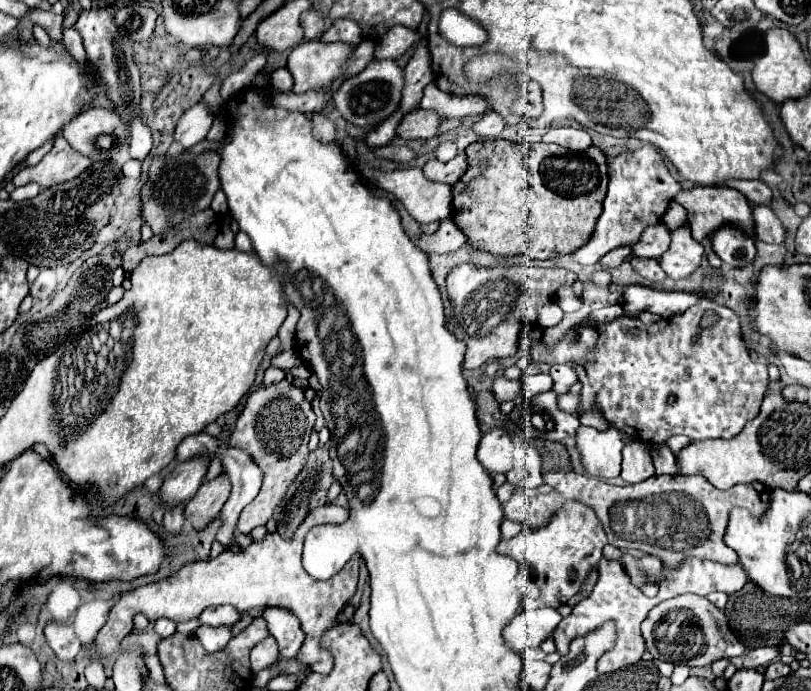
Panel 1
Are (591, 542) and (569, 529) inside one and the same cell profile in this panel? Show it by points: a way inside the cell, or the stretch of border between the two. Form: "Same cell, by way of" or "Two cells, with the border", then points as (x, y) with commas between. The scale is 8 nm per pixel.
Same cell, by way of (577, 543)

